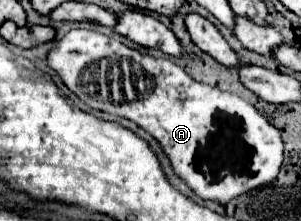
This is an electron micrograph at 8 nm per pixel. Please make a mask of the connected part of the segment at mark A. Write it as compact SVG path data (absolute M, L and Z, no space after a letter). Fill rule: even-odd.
M72 29L48 53L48 67L54 69L64 85L78 95L90 109L106 111L134 121L148 131L166 153L174 173L202 199L228 203L234 197L262 187L276 179L282 165L280 131L270 125L258 109L238 95L194 81L180 65L166 57L152 57L96 31ZM110 87L126 87L126 101L114 101Z

